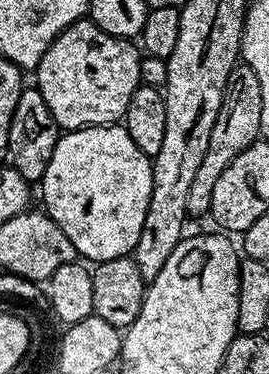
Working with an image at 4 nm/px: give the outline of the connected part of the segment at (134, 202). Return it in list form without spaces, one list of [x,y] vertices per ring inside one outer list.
[[[119,122],[67,130],[60,135],[41,181],[42,207],[65,230],[65,238],[73,242],[84,261],[112,260],[134,253],[145,226],[145,210],[149,210],[152,163],[152,157],[140,150]]]

